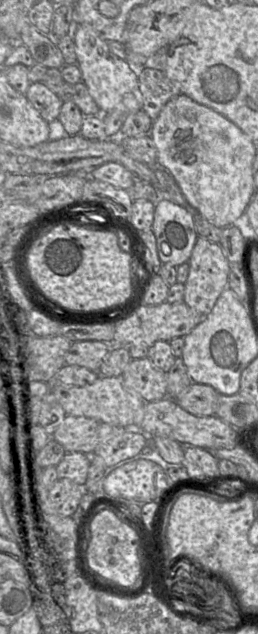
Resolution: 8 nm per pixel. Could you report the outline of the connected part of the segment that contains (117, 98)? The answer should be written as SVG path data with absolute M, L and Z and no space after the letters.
M78 24L74 34L77 64L82 72L82 82L99 106L101 113L133 113L142 109L143 99L139 89L138 71L126 60L119 59L108 48L107 41L87 24Z

